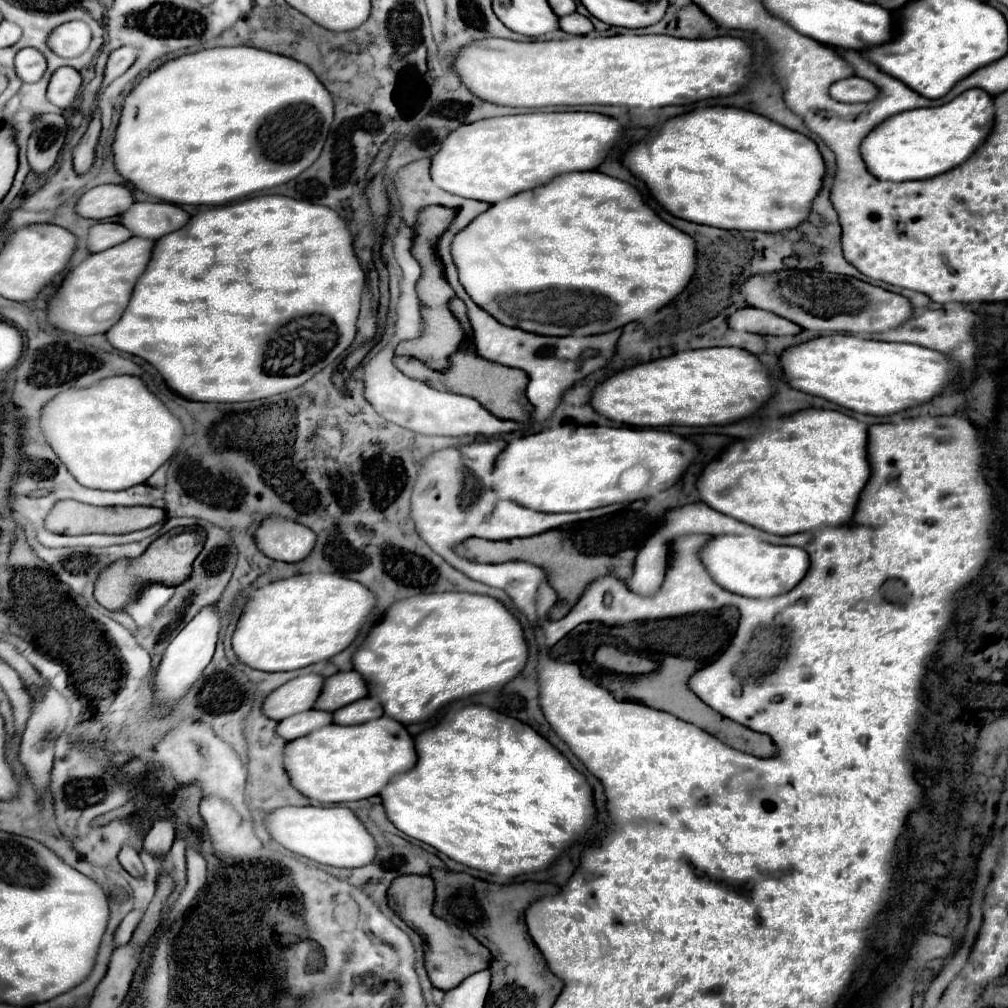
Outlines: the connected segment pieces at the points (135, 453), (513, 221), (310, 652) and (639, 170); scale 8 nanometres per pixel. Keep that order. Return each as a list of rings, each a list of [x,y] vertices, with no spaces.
[[[118,375],[90,387],[56,395],[42,411],[42,431],[76,481],[90,489],[120,491],[146,483],[182,445],[182,421],[144,385],[140,377]]]
[[[600,171],[568,173],[544,187],[538,187],[536,191],[524,191],[516,195],[514,199],[504,199],[492,205],[484,215],[472,221],[460,235],[456,235],[456,241],[452,241],[452,255],[456,259],[456,265],[460,267],[460,281],[464,283],[464,289],[468,291],[472,301],[478,303],[478,307],[482,307],[494,319],[498,319],[500,323],[508,327],[518,327],[522,331],[530,331],[538,335],[556,335],[556,337],[598,335],[598,333],[608,333],[618,327],[624,327],[632,321],[642,321],[648,315],[654,315],[664,305],[668,305],[674,297],[678,297],[688,287],[688,283],[692,281],[698,269],[698,247],[692,241],[692,237],[672,227],[662,217],[658,217],[656,211],[644,201],[642,193],[634,185],[620,181],[616,177],[604,175]]]
[[[332,573],[294,575],[250,595],[232,647],[242,663],[260,671],[294,671],[342,653],[362,631],[376,607],[376,595],[352,579]]]
[[[736,107],[694,109],[650,129],[648,137],[628,149],[624,165],[648,185],[652,197],[670,215],[720,229],[762,233],[778,233],[804,223],[826,173],[824,157],[810,137]]]

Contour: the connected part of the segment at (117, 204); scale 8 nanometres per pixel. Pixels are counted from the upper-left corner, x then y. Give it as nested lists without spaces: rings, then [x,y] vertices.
[[[98,185],[80,197],[76,211],[82,217],[108,219],[108,217],[116,217],[116,215],[122,215],[124,211],[128,211],[132,207],[132,203],[136,203],[136,199],[128,187]]]

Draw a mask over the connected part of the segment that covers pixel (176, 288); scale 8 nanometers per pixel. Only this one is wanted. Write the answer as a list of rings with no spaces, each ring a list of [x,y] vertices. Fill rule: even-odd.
[[[262,195],[262,197],[244,199],[240,203],[232,203],[226,207],[200,211],[190,219],[190,223],[186,227],[182,227],[180,231],[174,231],[172,235],[164,235],[164,239],[156,241],[152,259],[150,259],[144,275],[138,279],[138,283],[134,287],[128,311],[124,311],[120,323],[116,323],[116,327],[112,327],[106,333],[106,337],[116,349],[138,355],[144,361],[148,361],[164,377],[164,381],[168,383],[168,387],[172,387],[172,391],[176,391],[178,395],[182,395],[184,399],[190,399],[190,401],[236,403],[256,401],[256,399],[292,391],[292,389],[304,385],[308,379],[312,379],[324,367],[328,367],[330,361],[334,361],[338,355],[342,355],[354,341],[360,301],[362,301],[362,293],[366,289],[366,273],[362,271],[362,267],[358,263],[352,243],[354,243],[354,237],[352,237],[346,221],[334,209],[328,209],[324,205],[316,205],[310,201],[298,201],[298,199],[284,197],[284,195]],[[260,379],[284,379],[284,383],[260,383]]]

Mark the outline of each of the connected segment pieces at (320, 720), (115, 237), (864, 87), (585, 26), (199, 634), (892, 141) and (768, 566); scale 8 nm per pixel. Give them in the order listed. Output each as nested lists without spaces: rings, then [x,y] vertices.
[[[312,709],[312,711],[304,711],[304,713],[300,713],[300,715],[294,715],[294,717],[288,717],[288,719],[280,721],[276,733],[278,733],[280,737],[288,739],[288,741],[294,741],[294,739],[306,737],[306,735],[310,735],[312,731],[322,729],[322,727],[332,725],[332,723],[334,723],[332,713]]]
[[[96,223],[90,227],[88,249],[92,253],[100,253],[104,249],[128,241],[130,237],[132,237],[130,229],[126,229],[122,223]]]
[[[848,77],[830,87],[830,95],[846,103],[868,103],[878,97],[878,87],[862,77]]]
[[[572,13],[566,17],[560,17],[560,29],[570,35],[588,35],[594,31],[594,25],[590,23],[588,17],[580,13]]]
[[[208,605],[168,645],[168,649],[162,657],[162,663],[160,663],[160,667],[154,675],[158,699],[166,707],[172,705],[174,701],[178,701],[184,695],[184,691],[188,691],[188,687],[200,677],[204,667],[210,663],[210,659],[214,655],[214,649],[216,649],[218,633],[220,633],[220,611],[216,609],[216,605]]]
[[[972,89],[964,91],[964,95],[958,95],[954,101],[940,105],[940,107],[928,107],[928,109],[912,109],[906,113],[898,113],[884,123],[880,123],[862,143],[862,159],[866,161],[868,171],[886,181],[910,181],[910,179],[930,179],[936,175],[942,175],[962,163],[966,163],[988,139],[994,127],[994,99],[986,91]]]
[[[718,535],[708,543],[708,547],[704,547],[702,559],[708,567],[708,573],[712,579],[716,579],[716,583],[720,583],[720,587],[758,599],[792,591],[810,569],[810,557],[804,549],[770,545],[754,535]]]

